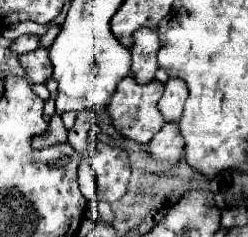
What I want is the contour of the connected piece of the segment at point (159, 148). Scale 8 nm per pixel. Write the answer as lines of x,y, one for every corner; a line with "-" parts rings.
166,122
164,128
154,136
148,150
154,158
162,160
166,166
176,164
184,156
182,148
182,134
178,132
178,124

